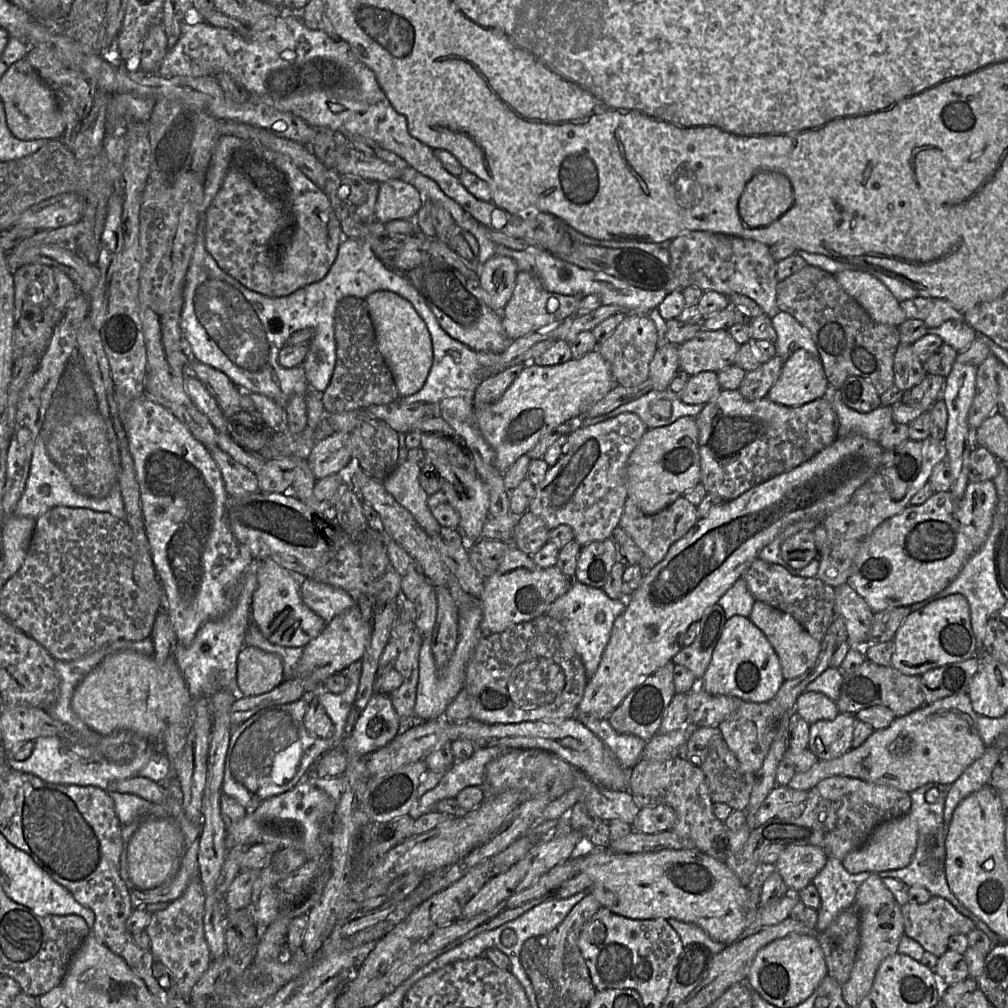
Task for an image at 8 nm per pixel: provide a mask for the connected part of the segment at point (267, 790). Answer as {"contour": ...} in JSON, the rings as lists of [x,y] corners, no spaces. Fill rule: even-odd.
{"contour":[[[359,660],[342,672],[348,679],[348,686],[342,693],[335,694],[326,689],[316,692],[318,701],[334,726],[334,732],[328,738],[313,737],[305,727],[309,697],[265,707],[232,728],[224,767],[223,793],[238,801],[246,812],[252,812],[264,800],[293,789],[319,758],[336,747],[345,736],[345,726],[357,695],[361,671],[362,661]]]}

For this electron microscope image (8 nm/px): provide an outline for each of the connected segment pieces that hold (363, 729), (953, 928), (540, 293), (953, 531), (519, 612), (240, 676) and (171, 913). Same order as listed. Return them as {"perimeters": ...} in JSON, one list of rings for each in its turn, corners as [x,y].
{"perimeters":[[[[375,692],[357,719],[350,734],[350,739],[355,742],[359,754],[369,755],[387,745],[399,733],[400,719],[393,707],[390,696]]],[[[932,896],[926,903],[919,904],[914,902],[906,902],[900,907],[904,934],[918,942],[925,951],[928,951],[939,958],[948,948],[948,939],[955,934],[967,935],[971,930],[975,929],[975,923],[961,914],[947,900]]],[[[518,271],[513,294],[501,312],[504,331],[510,341],[540,329],[554,327],[577,310],[582,298],[547,291],[532,273]]],[[[993,480],[968,483],[963,499],[955,503],[950,491],[934,492],[921,505],[909,505],[879,525],[860,545],[847,583],[862,596],[873,613],[910,606],[945,589],[960,573],[968,559],[986,541],[997,503]]],[[[512,543],[495,573],[485,581],[484,591],[478,599],[483,614],[480,623],[483,636],[501,633],[512,625],[530,621],[545,614],[550,605],[570,589],[573,581],[576,580],[564,575],[557,565],[549,568],[538,566],[532,556],[524,553]]],[[[245,645],[237,656],[237,685],[243,697],[272,691],[283,682],[283,663],[275,653]]],[[[198,877],[190,881],[183,895],[168,906],[151,914],[145,931],[151,940],[152,954],[167,968],[184,999],[188,999],[193,986],[212,962],[204,933],[205,896]]]]}

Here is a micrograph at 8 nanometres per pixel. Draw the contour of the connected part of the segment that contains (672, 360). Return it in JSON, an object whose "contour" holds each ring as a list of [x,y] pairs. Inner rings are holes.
{"contour":[[[665,342],[657,348],[650,363],[649,378],[653,389],[659,391],[668,389],[678,369],[680,369],[678,346]]]}

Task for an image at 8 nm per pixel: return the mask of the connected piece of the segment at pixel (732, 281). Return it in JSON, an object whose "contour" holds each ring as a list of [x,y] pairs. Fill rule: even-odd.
{"contour":[[[710,231],[680,234],[669,244],[670,268],[683,289],[697,286],[729,297],[741,294],[754,300],[763,313],[772,318],[779,309],[776,302],[776,261],[769,246],[751,239]]]}

